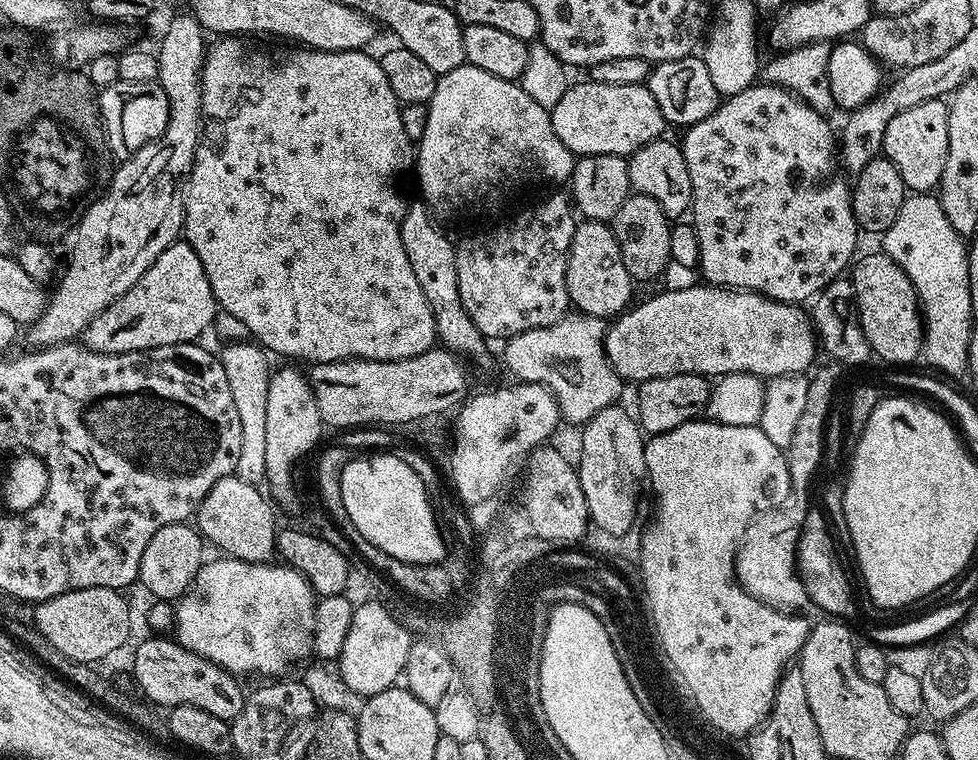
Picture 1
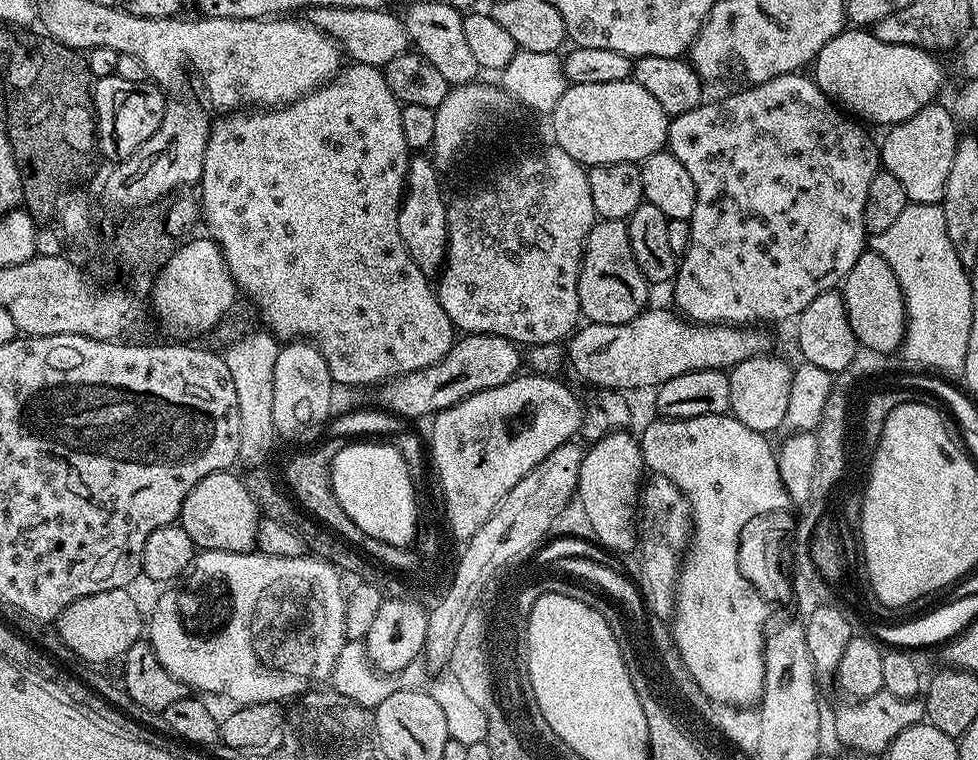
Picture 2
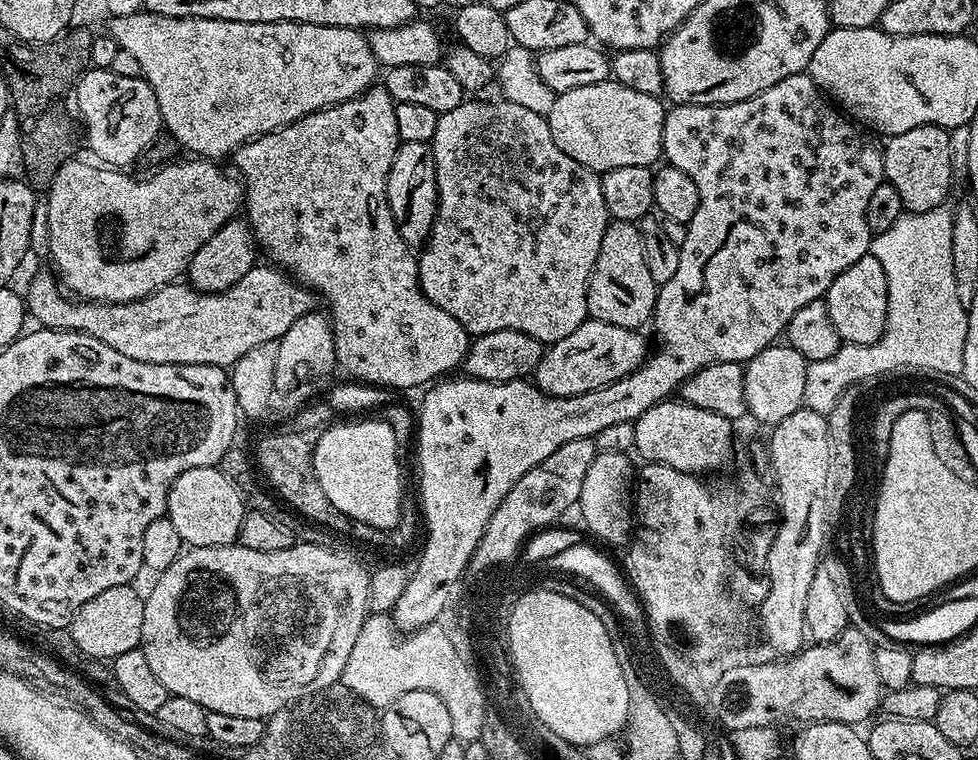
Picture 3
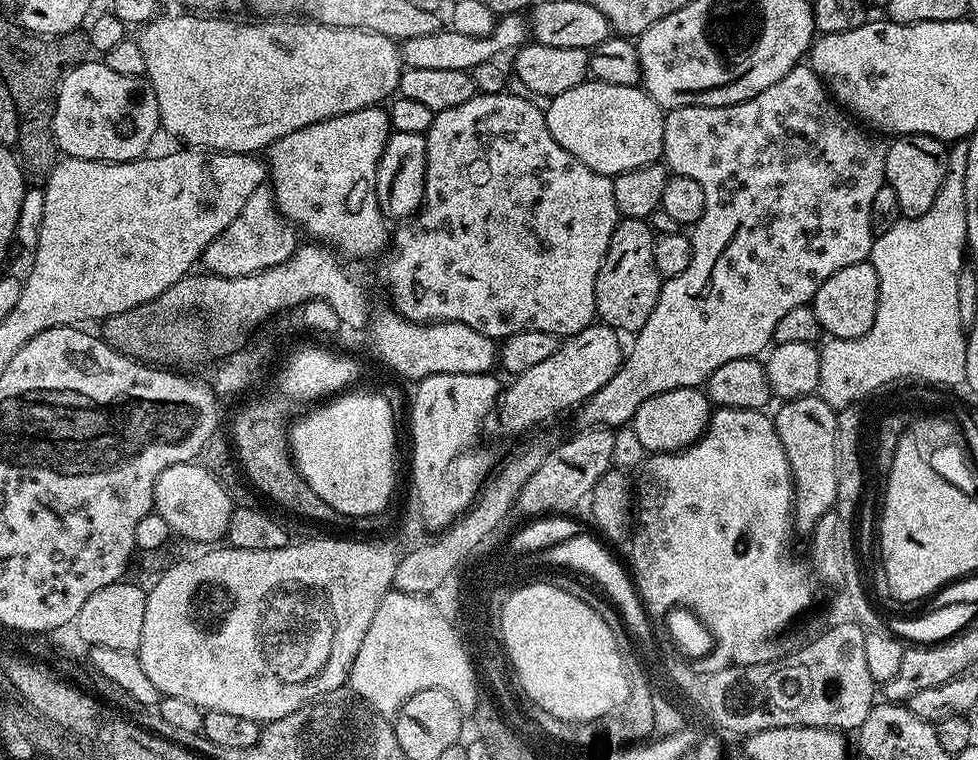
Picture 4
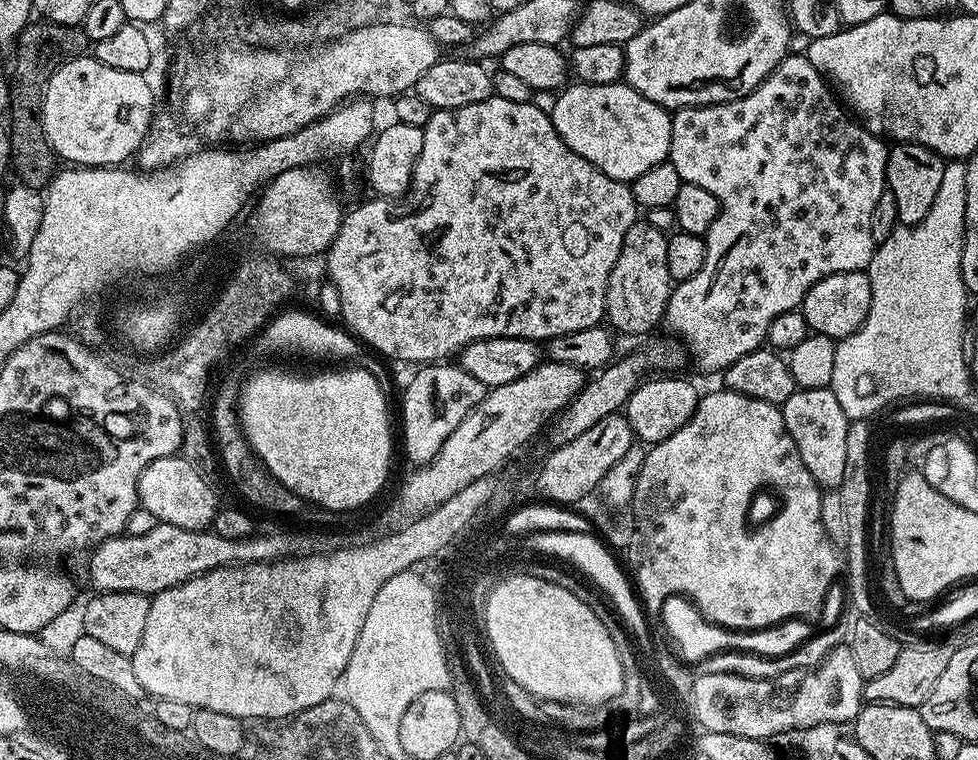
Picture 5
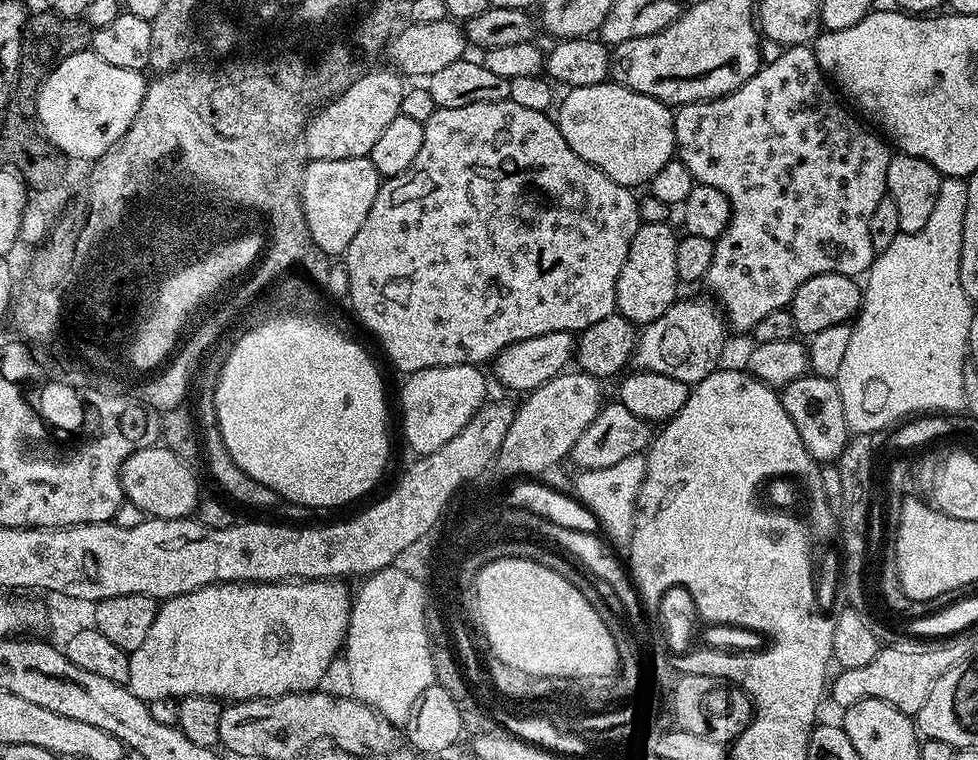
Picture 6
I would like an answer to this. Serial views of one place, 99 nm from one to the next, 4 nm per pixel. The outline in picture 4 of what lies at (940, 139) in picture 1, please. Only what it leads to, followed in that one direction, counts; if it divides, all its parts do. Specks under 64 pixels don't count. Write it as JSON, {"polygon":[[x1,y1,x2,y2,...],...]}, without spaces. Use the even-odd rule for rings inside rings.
{"polygon":[[898,136,887,145,884,154,884,179,894,190,894,194,898,194,901,217,913,220,926,214,926,210,934,206,934,198,938,198,942,178,946,178,948,173,948,149,949,145,945,141,929,136]]}

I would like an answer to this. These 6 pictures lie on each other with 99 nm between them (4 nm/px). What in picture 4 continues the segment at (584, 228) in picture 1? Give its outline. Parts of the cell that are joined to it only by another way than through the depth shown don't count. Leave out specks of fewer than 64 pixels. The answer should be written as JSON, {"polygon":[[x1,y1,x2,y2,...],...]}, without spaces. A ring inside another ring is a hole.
{"polygon":[[621,219,610,238,606,258,596,279,596,314,617,333,635,334,639,328,646,326,646,318,650,318,650,310,654,310,658,302,662,277,654,266,655,245,656,236,647,219]]}

